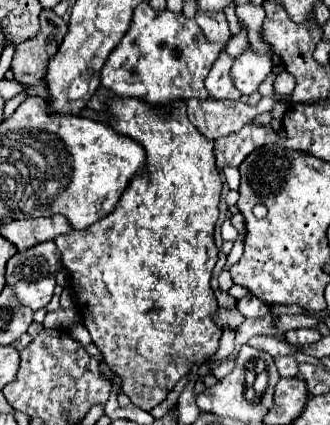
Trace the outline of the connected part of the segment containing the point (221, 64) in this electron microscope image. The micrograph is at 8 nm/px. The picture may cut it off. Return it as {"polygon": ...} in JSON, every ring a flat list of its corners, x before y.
{"polygon":[[222,53,218,57,218,61,214,63,212,71,208,73,206,89,208,89,212,99,228,99,228,101,238,101,240,99,238,89,230,81,230,65,232,65,232,59,226,53]]}

